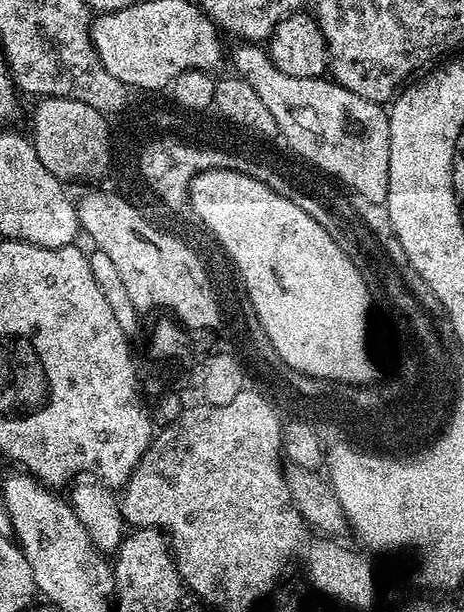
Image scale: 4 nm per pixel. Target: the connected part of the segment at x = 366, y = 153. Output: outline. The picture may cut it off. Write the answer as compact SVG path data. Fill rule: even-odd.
M238 43L234 49L233 72L243 77L260 95L267 105L281 140L290 144L294 153L299 153L306 161L311 161L318 169L339 177L354 193L362 196L363 202L372 204L384 203L388 193L388 175L390 174L390 119L387 110L377 101L369 101L348 87L337 85L334 80L321 77L297 77L284 75L276 63L272 63L269 52L258 43Z

